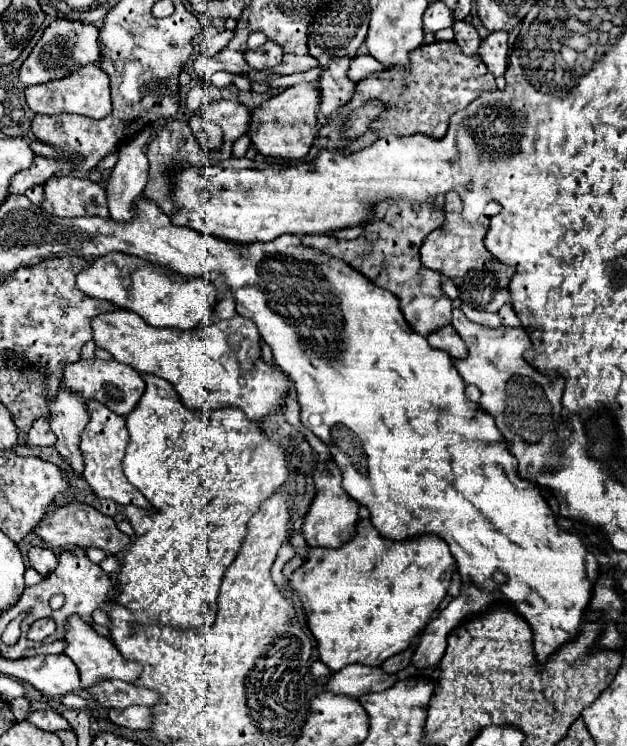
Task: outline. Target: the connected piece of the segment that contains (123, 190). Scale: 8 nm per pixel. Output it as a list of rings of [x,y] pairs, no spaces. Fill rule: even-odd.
[[[141,132],[119,148],[119,162],[109,176],[111,188],[107,188],[109,212],[115,222],[133,220],[131,206],[143,194],[149,180],[149,160],[143,152],[147,138],[149,134]]]

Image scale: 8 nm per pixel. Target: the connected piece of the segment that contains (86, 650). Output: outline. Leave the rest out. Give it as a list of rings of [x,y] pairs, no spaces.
[[[71,616],[65,640],[67,640],[65,654],[71,656],[71,660],[77,664],[77,668],[81,672],[81,688],[83,690],[89,690],[91,686],[95,686],[103,680],[111,680],[111,678],[121,678],[123,682],[137,682],[143,672],[143,666],[139,662],[123,658],[123,654],[119,652],[119,648],[115,646],[115,642],[111,638],[99,636],[91,626],[83,624],[83,620],[79,620],[77,616]]]

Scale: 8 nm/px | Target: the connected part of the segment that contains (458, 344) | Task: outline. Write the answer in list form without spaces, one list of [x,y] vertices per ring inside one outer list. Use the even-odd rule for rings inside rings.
[[[445,326],[445,328],[439,328],[439,332],[433,332],[431,336],[427,336],[429,344],[433,348],[439,348],[439,350],[445,350],[449,352],[455,360],[463,360],[467,358],[467,346],[463,342],[463,338],[455,332],[455,328],[451,326]]]

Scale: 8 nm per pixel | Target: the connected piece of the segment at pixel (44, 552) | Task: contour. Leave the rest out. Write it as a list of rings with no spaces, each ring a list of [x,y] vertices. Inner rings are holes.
[[[37,546],[37,548],[31,548],[31,550],[29,550],[29,564],[31,564],[31,568],[35,568],[39,574],[47,576],[49,572],[55,570],[55,566],[57,566],[57,556],[55,556],[55,552],[53,552],[51,548],[41,548],[41,546]]]

